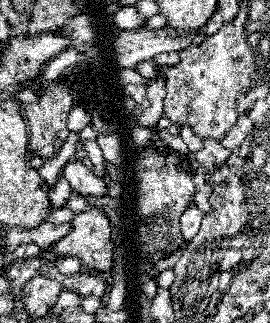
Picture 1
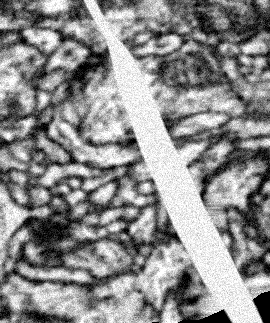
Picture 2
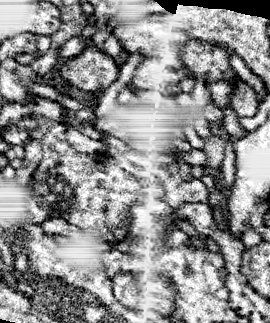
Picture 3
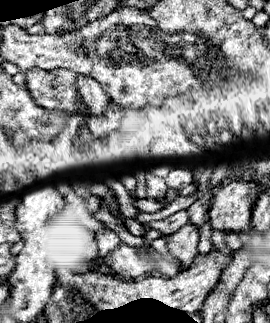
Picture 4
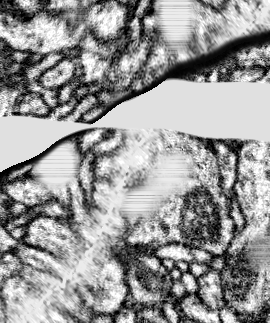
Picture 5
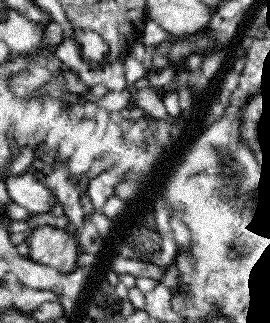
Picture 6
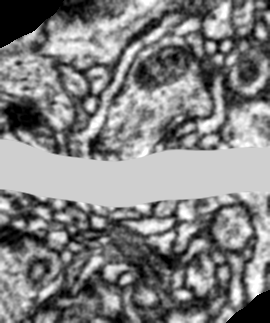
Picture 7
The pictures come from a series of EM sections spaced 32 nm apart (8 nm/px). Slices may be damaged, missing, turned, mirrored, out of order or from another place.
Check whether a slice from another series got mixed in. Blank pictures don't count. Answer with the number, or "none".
none

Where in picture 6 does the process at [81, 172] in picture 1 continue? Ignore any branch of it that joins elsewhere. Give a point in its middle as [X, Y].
[26, 191]

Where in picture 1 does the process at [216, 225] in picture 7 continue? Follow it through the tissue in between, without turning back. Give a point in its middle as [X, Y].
[90, 239]

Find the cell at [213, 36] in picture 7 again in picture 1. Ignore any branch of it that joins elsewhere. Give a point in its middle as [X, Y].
[163, 310]

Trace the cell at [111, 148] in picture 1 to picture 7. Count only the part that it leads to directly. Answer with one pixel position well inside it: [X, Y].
[161, 92]

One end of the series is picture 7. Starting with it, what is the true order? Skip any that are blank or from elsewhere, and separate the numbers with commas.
7, 6, 5, 4, 3, 2, 1

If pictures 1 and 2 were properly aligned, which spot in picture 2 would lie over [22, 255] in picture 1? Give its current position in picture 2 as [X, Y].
[259, 231]

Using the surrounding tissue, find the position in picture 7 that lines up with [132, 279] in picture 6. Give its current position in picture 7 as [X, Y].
[214, 57]

